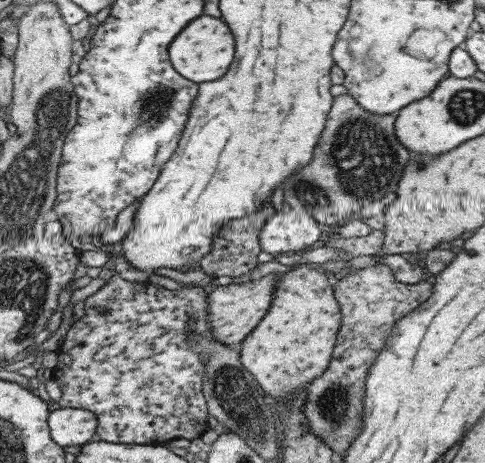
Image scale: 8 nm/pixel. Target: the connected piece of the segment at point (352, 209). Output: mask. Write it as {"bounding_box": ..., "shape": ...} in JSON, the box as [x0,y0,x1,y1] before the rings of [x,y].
{"bounding_box":[283,94,409,224],"shape":[[[347,94],[332,98],[331,110],[325,120],[325,128],[313,148],[311,162],[297,170],[299,176],[291,176],[283,182],[283,200],[295,208],[309,211],[318,224],[344,224],[349,220],[361,218],[359,208],[372,200],[379,200],[386,192],[395,192],[397,178],[409,158],[407,150],[397,142],[394,134],[395,113],[385,116],[369,114],[361,110],[353,98]]]}

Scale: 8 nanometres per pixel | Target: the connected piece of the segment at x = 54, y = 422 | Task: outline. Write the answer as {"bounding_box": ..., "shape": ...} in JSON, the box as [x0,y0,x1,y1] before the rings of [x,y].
{"bounding_box":[48,408,96,447],"shape":[[[59,408],[48,413],[49,437],[60,447],[81,446],[96,435],[96,415],[81,408]]]}

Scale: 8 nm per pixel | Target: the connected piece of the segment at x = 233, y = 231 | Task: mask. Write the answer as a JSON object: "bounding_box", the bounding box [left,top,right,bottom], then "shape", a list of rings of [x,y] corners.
{"bounding_box":[200,200,276,277],"shape":[[[265,200],[261,204],[261,210],[247,217],[239,218],[239,220],[231,220],[221,226],[221,230],[217,232],[217,236],[211,240],[209,252],[203,256],[200,268],[203,273],[212,277],[230,276],[236,277],[250,272],[262,257],[259,246],[259,231],[267,218],[276,213],[271,202]]]}

